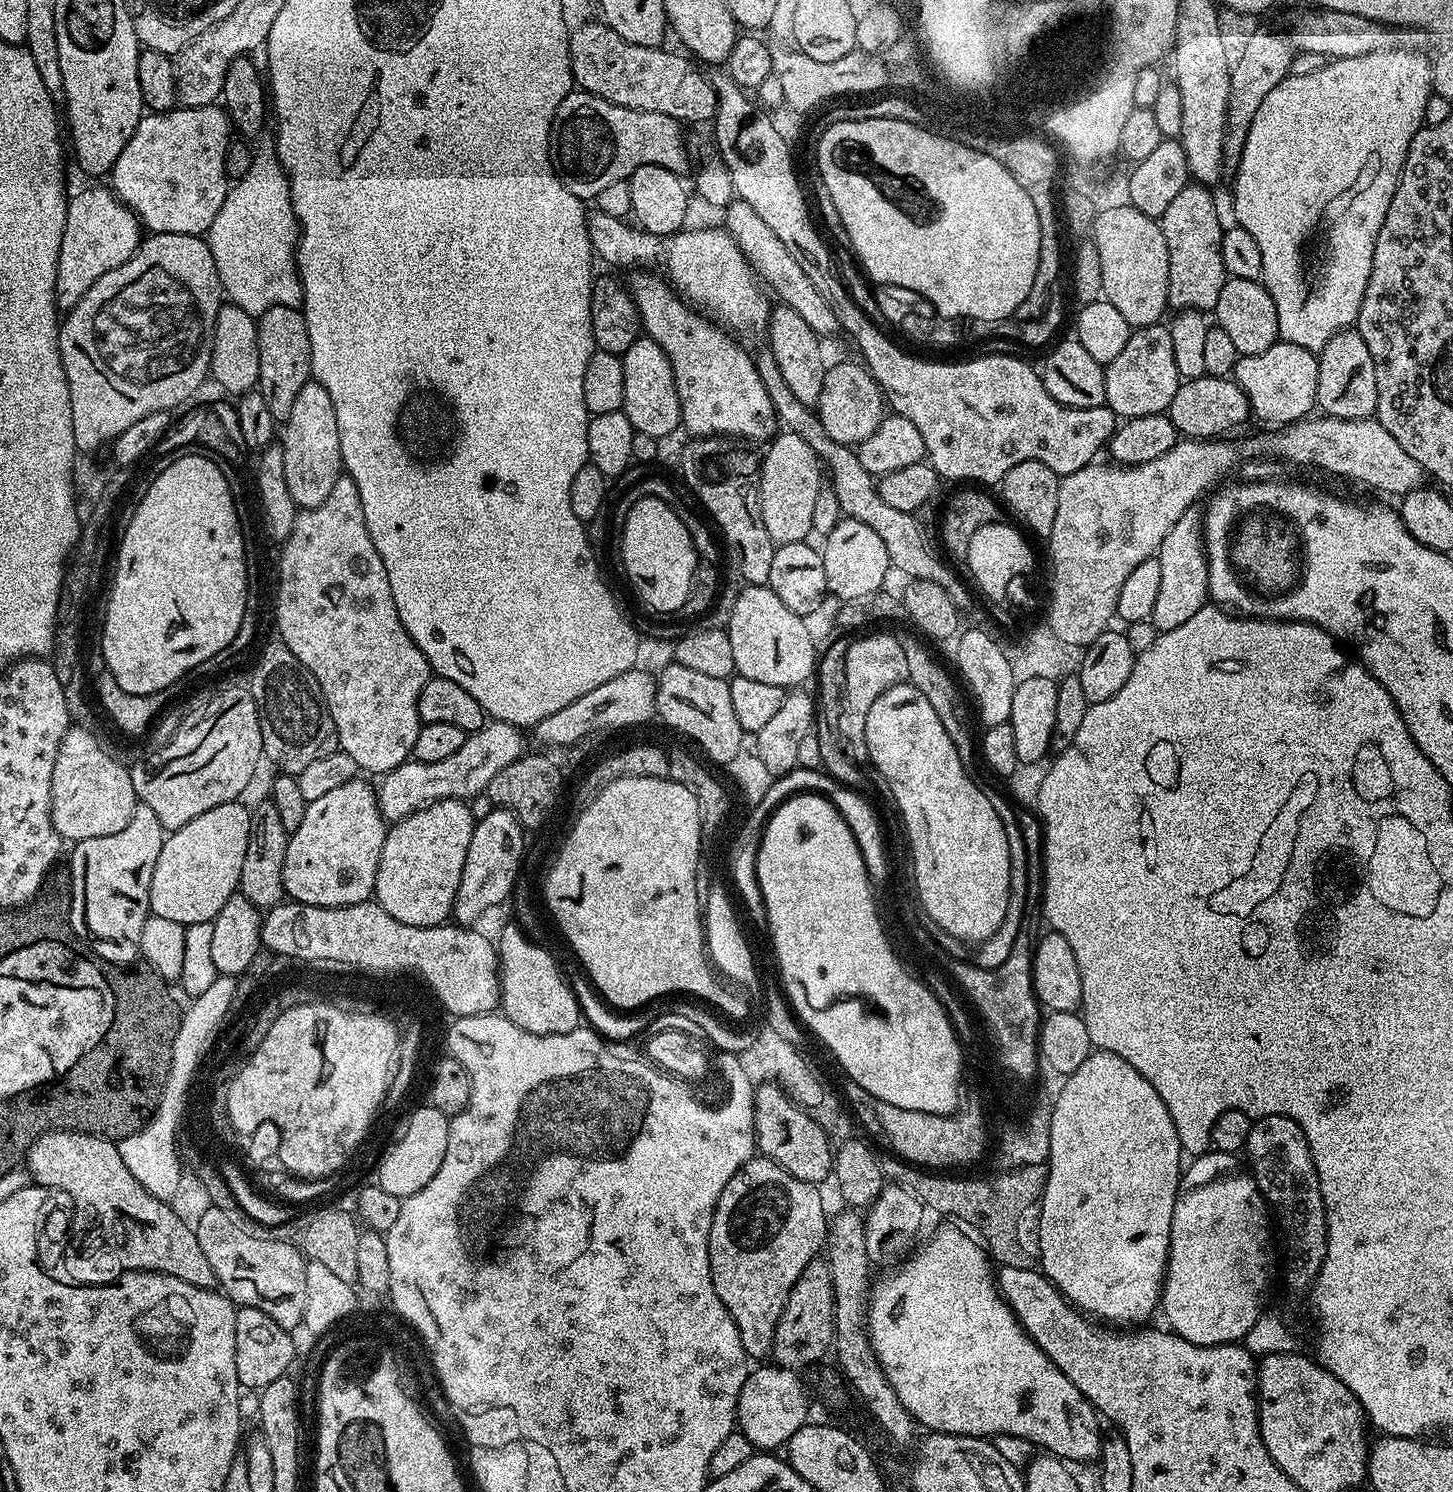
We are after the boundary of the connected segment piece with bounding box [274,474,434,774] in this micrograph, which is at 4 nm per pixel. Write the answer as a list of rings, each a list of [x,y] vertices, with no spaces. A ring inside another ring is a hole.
[[[347,474],[338,477],[334,482],[334,488],[330,490],[330,494],[326,494],[326,500],[320,506],[297,511],[293,530],[288,533],[278,552],[278,579],[275,581],[274,598],[276,628],[280,631],[279,643],[285,644],[290,654],[294,654],[294,658],[298,658],[298,662],[302,662],[302,666],[306,666],[306,670],[310,670],[310,674],[318,682],[324,695],[324,705],[328,708],[330,718],[334,718],[334,730],[340,743],[339,751],[350,754],[361,773],[385,774],[408,762],[422,723],[418,714],[418,694],[422,694],[422,686],[426,686],[426,682],[432,679],[434,673],[428,664],[426,654],[418,650],[410,634],[406,634],[402,618],[398,618],[398,606],[394,606],[394,594],[390,594],[390,578],[386,578],[386,566],[382,566],[382,558],[378,550],[374,550],[374,542],[370,542],[370,534],[366,530],[366,514],[362,514],[362,498],[358,498],[358,486],[354,486]]]

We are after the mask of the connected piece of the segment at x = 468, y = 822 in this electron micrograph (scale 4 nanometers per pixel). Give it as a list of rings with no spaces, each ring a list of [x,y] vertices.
[[[463,799],[434,801],[393,823],[382,846],[382,858],[378,862],[375,903],[382,905],[389,914],[410,926],[432,928],[445,923],[452,915],[454,894],[458,894],[458,882],[462,878],[462,862],[466,862],[466,849],[470,847],[470,834],[474,834],[473,820]]]

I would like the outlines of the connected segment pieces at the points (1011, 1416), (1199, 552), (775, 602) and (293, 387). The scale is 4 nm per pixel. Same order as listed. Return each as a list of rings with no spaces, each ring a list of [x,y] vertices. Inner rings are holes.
[[[943,1227],[924,1245],[921,1243],[894,1274],[885,1275],[885,1280],[877,1279],[870,1289],[866,1309],[868,1340],[890,1386],[894,1386],[894,1394],[898,1394],[917,1425],[928,1432],[985,1438],[1014,1434],[1065,1462],[1095,1461],[1102,1452],[1102,1420],[1096,1407],[1026,1334],[1000,1294],[988,1253],[970,1242],[962,1230]]]
[[[1193,506],[1174,522],[1170,534],[1162,538],[1162,546],[1155,557],[1158,566],[1162,566],[1158,598],[1154,601],[1154,610],[1150,621],[1157,633],[1169,632],[1177,626],[1183,626],[1198,610],[1202,610],[1210,600],[1208,595],[1208,559],[1204,553],[1204,522],[1199,507]]]
[[[749,584],[741,589],[726,623],[730,647],[734,650],[736,672],[785,690],[804,686],[807,680],[809,683],[818,667],[818,648],[816,652],[812,632],[808,629],[809,621],[788,609],[770,587]]]
[[[270,306],[256,320],[258,336],[258,391],[266,398],[270,414],[282,422],[290,414],[290,406],[298,396],[298,390],[309,383],[312,363],[310,362],[310,334],[306,334],[306,322],[300,308]]]

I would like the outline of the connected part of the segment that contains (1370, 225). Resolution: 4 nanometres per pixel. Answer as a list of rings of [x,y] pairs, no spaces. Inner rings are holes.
[[[1420,50],[1410,52],[1379,52],[1366,54],[1358,58],[1332,60],[1325,68],[1317,72],[1304,72],[1301,76],[1289,74],[1282,83],[1274,86],[1266,98],[1262,98],[1262,106],[1258,106],[1258,114],[1254,114],[1254,122],[1250,122],[1250,134],[1246,134],[1246,146],[1240,155],[1240,164],[1235,170],[1236,189],[1233,190],[1232,212],[1236,215],[1235,223],[1250,234],[1254,234],[1254,242],[1258,242],[1258,250],[1262,250],[1262,274],[1260,280],[1264,288],[1274,298],[1274,310],[1278,310],[1278,330],[1280,339],[1294,342],[1294,346],[1302,346],[1311,352],[1320,353],[1334,338],[1334,334],[1355,325],[1358,310],[1362,306],[1362,298],[1366,294],[1366,282],[1370,282],[1370,270],[1374,258],[1374,246],[1378,238],[1378,230],[1382,230],[1382,222],[1386,222],[1386,210],[1390,210],[1390,202],[1394,198],[1394,190],[1400,181],[1400,171],[1406,162],[1406,154],[1414,134],[1425,127],[1424,107],[1428,104],[1428,96],[1433,95],[1432,65],[1429,57]]]

